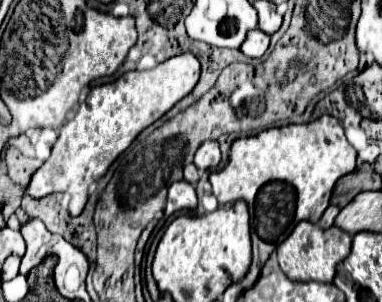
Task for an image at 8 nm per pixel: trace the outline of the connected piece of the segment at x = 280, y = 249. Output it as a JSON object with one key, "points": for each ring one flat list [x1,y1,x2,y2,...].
{"points":[[299,222,293,228,293,232,283,240,283,244,277,246,277,260,279,260,279,268,285,272,289,280,333,282,335,266,343,262,349,252,351,252,351,236,339,230,337,226,321,230,317,224]]}

